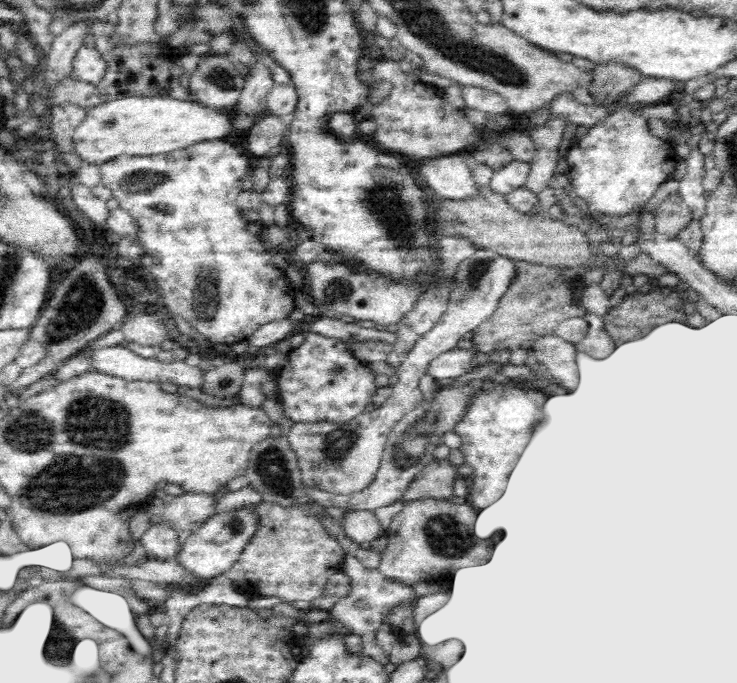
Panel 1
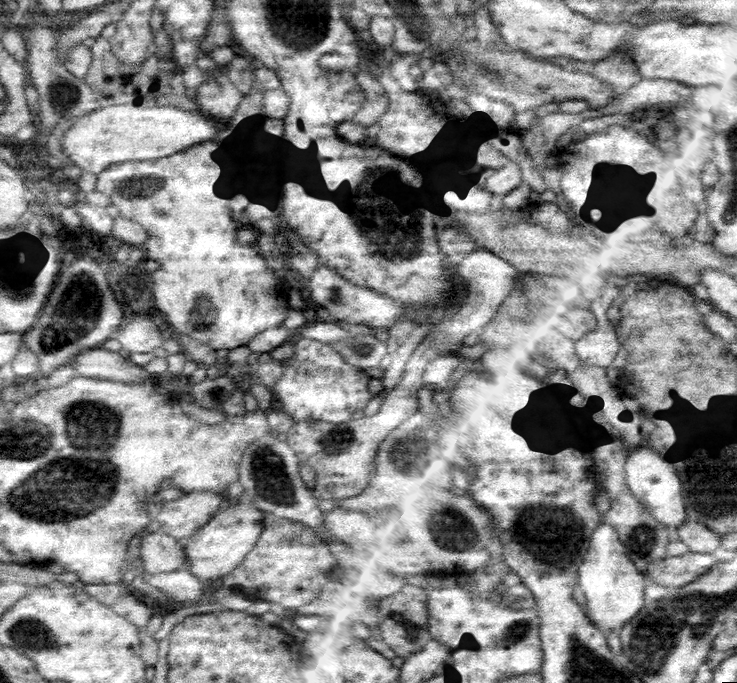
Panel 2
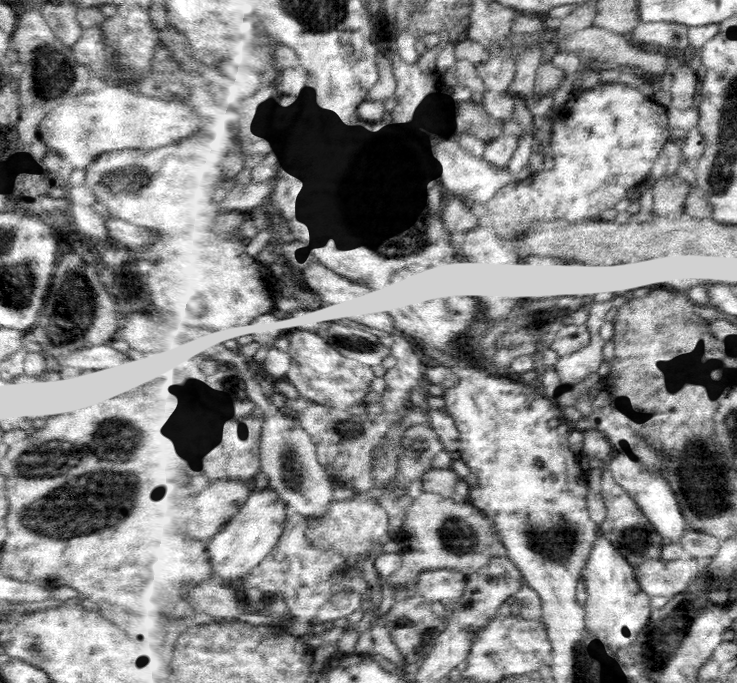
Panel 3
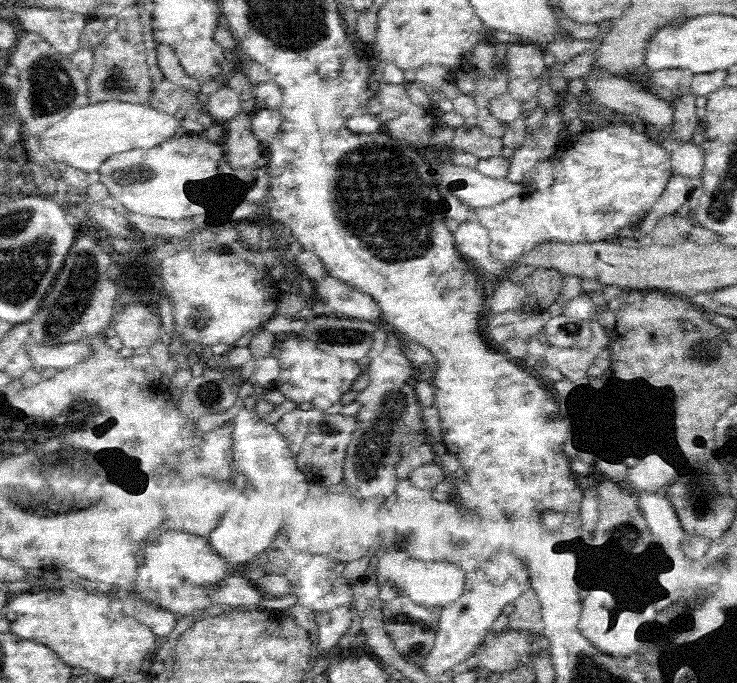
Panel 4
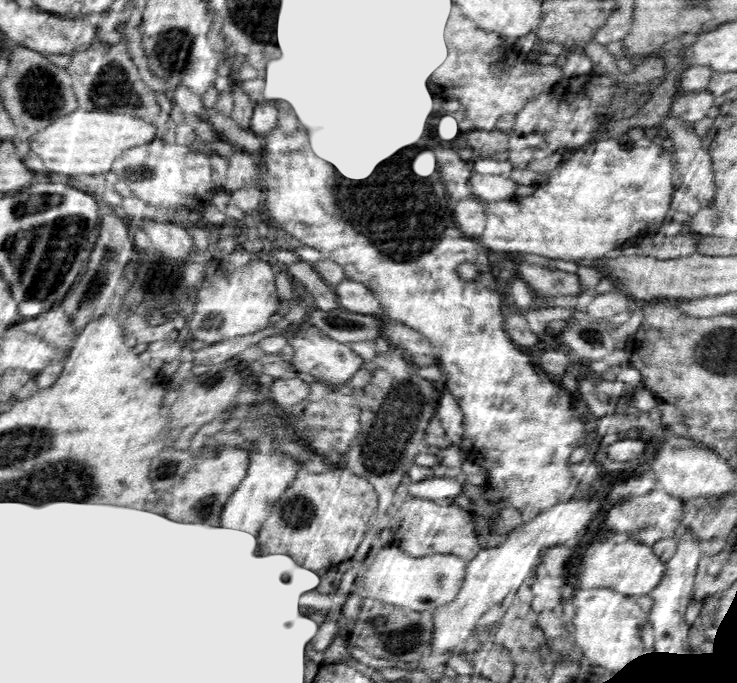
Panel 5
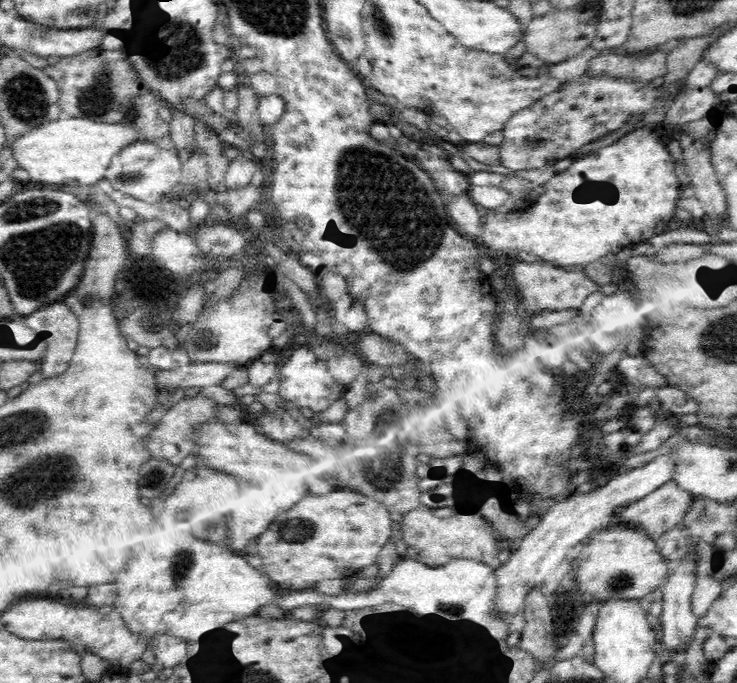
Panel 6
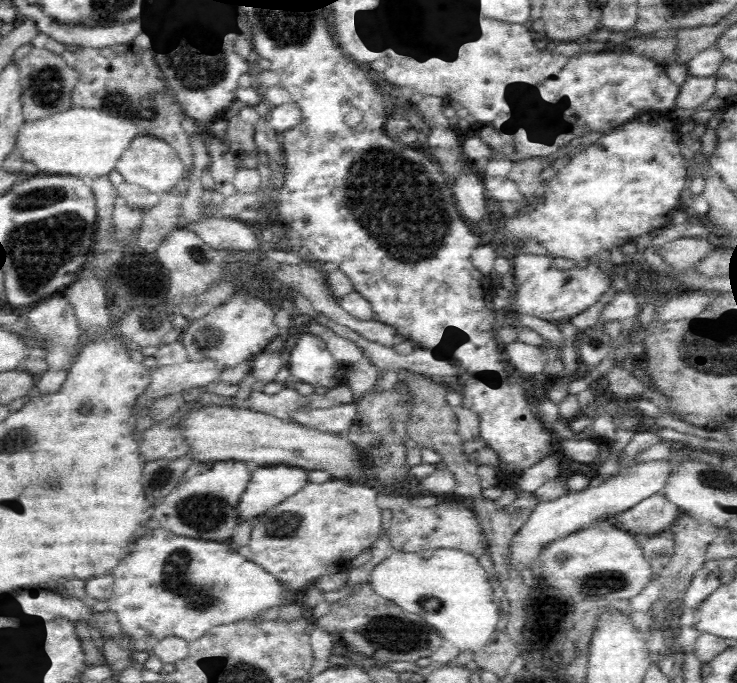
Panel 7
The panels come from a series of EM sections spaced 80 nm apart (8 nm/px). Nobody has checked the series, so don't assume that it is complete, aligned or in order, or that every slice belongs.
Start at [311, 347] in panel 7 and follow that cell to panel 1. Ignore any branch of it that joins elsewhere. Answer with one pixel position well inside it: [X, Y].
[320, 382]

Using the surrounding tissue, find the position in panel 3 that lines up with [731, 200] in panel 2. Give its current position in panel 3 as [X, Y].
[719, 170]

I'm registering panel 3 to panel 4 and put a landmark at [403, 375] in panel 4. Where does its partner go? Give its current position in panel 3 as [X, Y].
[414, 385]

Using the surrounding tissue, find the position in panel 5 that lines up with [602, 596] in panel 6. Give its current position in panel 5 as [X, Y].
[589, 592]

